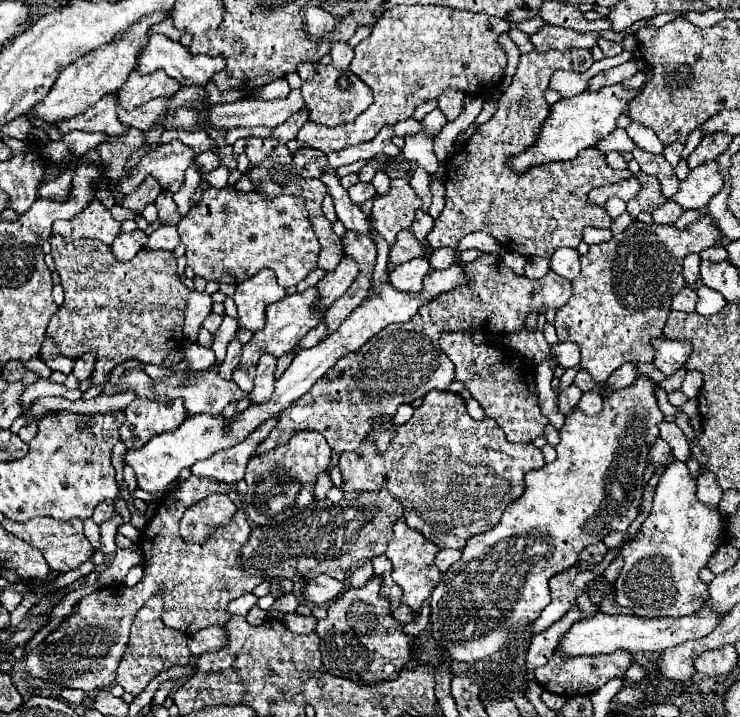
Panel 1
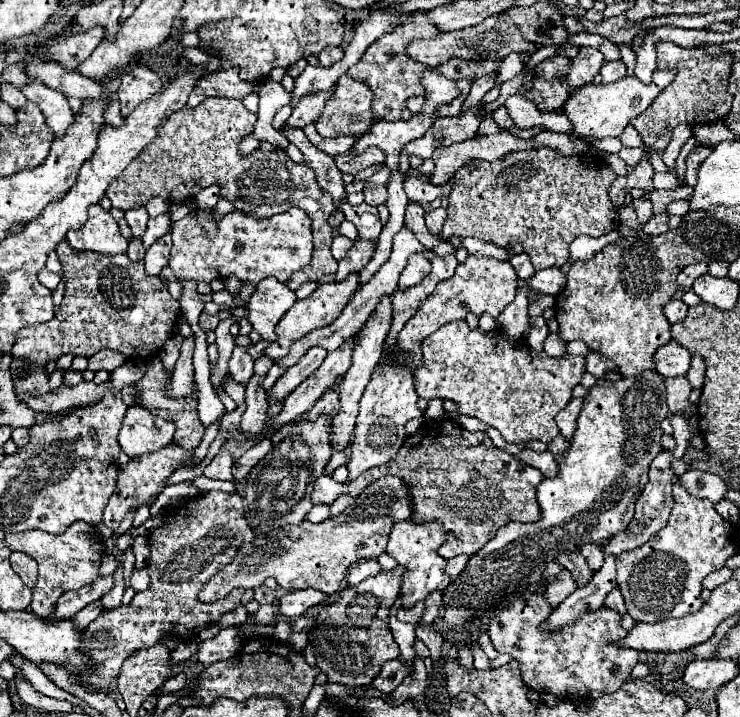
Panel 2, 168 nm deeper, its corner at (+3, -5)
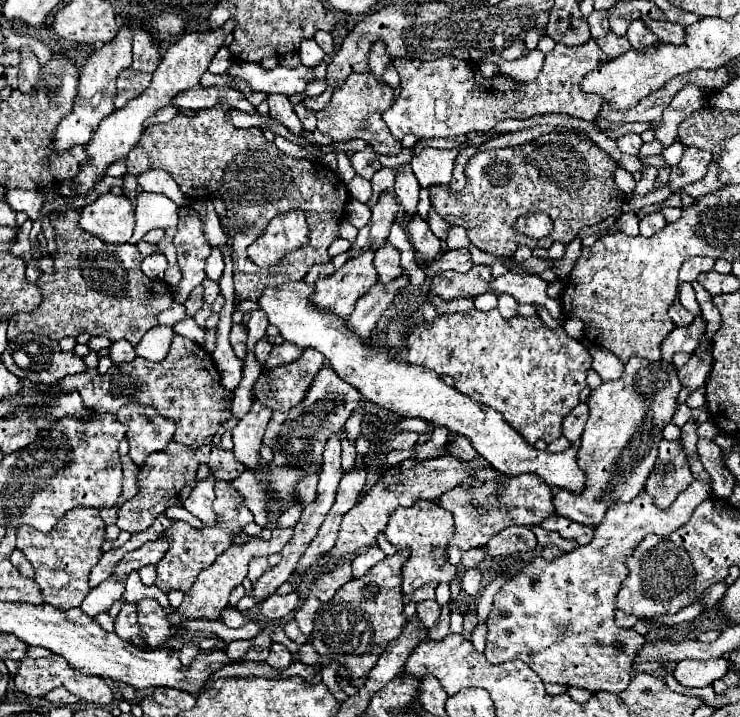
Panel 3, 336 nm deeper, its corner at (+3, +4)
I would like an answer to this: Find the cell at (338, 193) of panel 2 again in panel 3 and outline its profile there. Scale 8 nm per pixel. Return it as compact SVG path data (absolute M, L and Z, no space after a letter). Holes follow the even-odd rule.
M268 95L268 105L270 105L270 115L284 123L292 133L300 133L302 125L296 121L296 113L292 109L292 103L286 95Z

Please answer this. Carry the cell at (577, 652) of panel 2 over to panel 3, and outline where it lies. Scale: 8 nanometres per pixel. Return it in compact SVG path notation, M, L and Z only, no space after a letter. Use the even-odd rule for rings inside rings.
M694 479L686 491L682 491L676 501L670 505L670 509L658 509L654 501L640 493L634 497L632 503L616 503L612 505L604 521L596 525L594 539L584 545L576 547L574 551L558 557L558 559L544 559L536 557L532 563L528 563L516 577L512 577L494 597L492 611L486 619L488 623L488 645L484 655L490 663L500 665L504 661L520 659L524 661L544 683L560 683L568 687L582 687L592 693L606 691L606 693L620 693L626 689L632 673L632 661L636 655L636 649L644 645L644 637L638 635L634 629L620 629L614 623L614 611L616 611L616 593L620 591L622 581L628 577L626 559L636 551L636 545L648 535L668 535L676 531L680 525L688 523L692 511L710 497L710 485L704 481Z

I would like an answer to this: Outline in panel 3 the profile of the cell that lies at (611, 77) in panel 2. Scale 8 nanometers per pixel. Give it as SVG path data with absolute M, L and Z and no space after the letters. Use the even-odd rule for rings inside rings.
M610 31L606 37L600 37L600 39L598 39L598 45L600 45L600 49L608 55L608 59L616 59L616 57L620 57L622 53L626 53L628 49L632 49L632 45L630 45L630 41L628 41L626 35L624 35L624 37L618 37L618 35L614 35L612 31Z

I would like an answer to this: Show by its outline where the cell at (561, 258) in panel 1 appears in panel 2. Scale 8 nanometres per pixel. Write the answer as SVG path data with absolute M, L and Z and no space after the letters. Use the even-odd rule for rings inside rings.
M550 266L544 270L538 270L528 280L530 290L538 290L540 294L552 294L556 296L566 286L566 274L558 266Z

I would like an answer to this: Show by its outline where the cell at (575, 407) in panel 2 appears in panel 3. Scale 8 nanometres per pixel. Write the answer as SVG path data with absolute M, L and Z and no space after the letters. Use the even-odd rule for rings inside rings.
M578 403L578 407L564 419L562 431L564 431L564 437L566 437L570 443L580 441L580 437L582 437L582 433L584 433L586 419L588 419L588 405L586 405L586 403Z

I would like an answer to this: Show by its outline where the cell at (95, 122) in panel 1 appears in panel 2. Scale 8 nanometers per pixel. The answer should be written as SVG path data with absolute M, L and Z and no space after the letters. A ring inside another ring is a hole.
M36 78L28 86L24 86L22 92L42 110L48 128L52 128L54 138L62 138L62 134L66 134L68 126L72 126L74 122L74 112L68 106L68 98L56 90L46 88Z

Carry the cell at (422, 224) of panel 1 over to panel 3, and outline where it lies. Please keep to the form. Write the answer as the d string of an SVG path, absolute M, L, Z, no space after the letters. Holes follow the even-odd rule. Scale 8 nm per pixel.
M410 163L398 165L396 167L396 185L394 185L396 197L400 201L400 205L406 209L408 215L416 215L416 205L418 205L418 191L420 185L412 173Z

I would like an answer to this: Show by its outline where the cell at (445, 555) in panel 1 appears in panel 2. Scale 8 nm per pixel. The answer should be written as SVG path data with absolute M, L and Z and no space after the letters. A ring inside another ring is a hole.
M456 556L456 558L450 558L448 562L446 562L446 568L444 568L444 572L450 576L450 578L456 578L462 570L464 570L464 566L466 566L466 562L468 562L468 556Z

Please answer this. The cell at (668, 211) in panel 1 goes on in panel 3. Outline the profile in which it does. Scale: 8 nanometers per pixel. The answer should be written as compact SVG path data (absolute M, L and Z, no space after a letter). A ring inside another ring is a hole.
M652 213L652 215L646 215L640 219L640 235L644 237L652 237L656 233L660 233L666 225L666 219L662 213Z

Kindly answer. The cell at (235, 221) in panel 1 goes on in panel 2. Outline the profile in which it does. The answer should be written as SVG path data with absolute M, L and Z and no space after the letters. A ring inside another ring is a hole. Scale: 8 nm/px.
M210 208L192 210L172 226L170 234L174 240L170 254L170 268L178 280L212 282L216 278L224 280L234 274L240 282L248 282L252 286L256 286L266 276L274 276L280 278L280 282L288 282L288 278L296 270L302 270L312 260L312 220L302 208L290 208L272 218L256 218L244 214L242 210L234 210L224 214L220 220L214 218L214 212Z

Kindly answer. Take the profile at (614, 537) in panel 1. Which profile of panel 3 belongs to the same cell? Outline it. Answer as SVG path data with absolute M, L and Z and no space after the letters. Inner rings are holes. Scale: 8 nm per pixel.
M660 441L658 461L648 475L646 493L654 499L654 505L668 509L678 493L682 493L692 483L692 473L686 463L680 441Z

